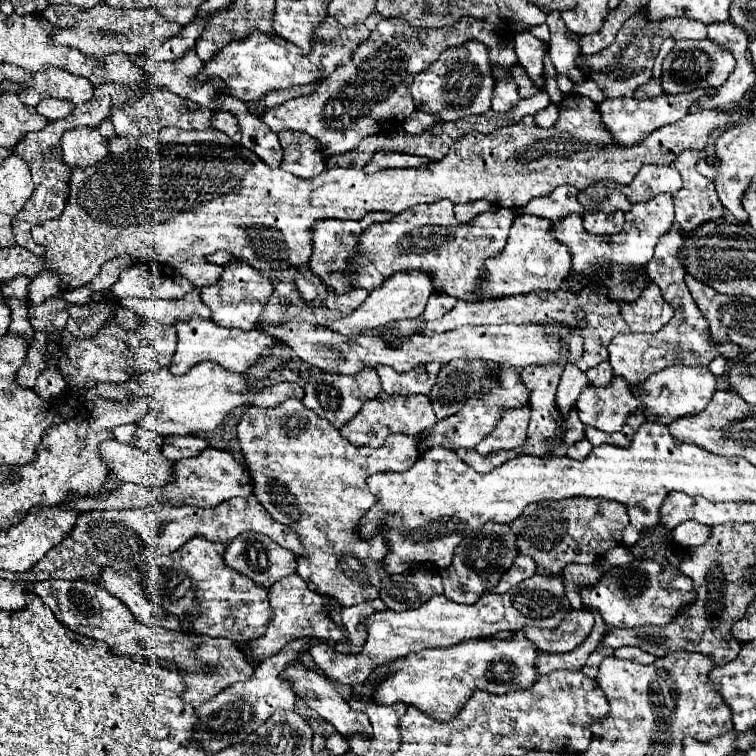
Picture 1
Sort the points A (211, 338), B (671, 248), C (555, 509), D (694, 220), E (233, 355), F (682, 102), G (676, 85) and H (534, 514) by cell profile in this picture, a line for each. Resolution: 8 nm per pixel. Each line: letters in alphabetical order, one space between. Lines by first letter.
A E
B
C H
D
F
G

